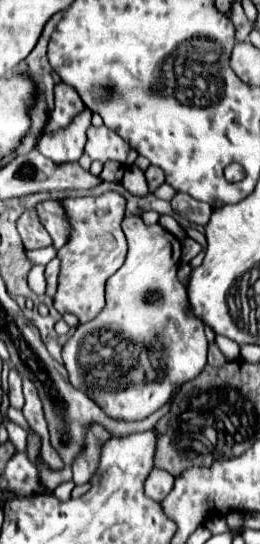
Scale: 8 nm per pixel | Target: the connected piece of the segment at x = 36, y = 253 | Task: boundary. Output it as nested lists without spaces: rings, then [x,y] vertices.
[[[47,246],[47,248],[41,248],[41,250],[31,250],[31,252],[27,252],[27,256],[35,264],[47,264],[47,262],[51,262],[57,256],[57,250],[53,246]]]

